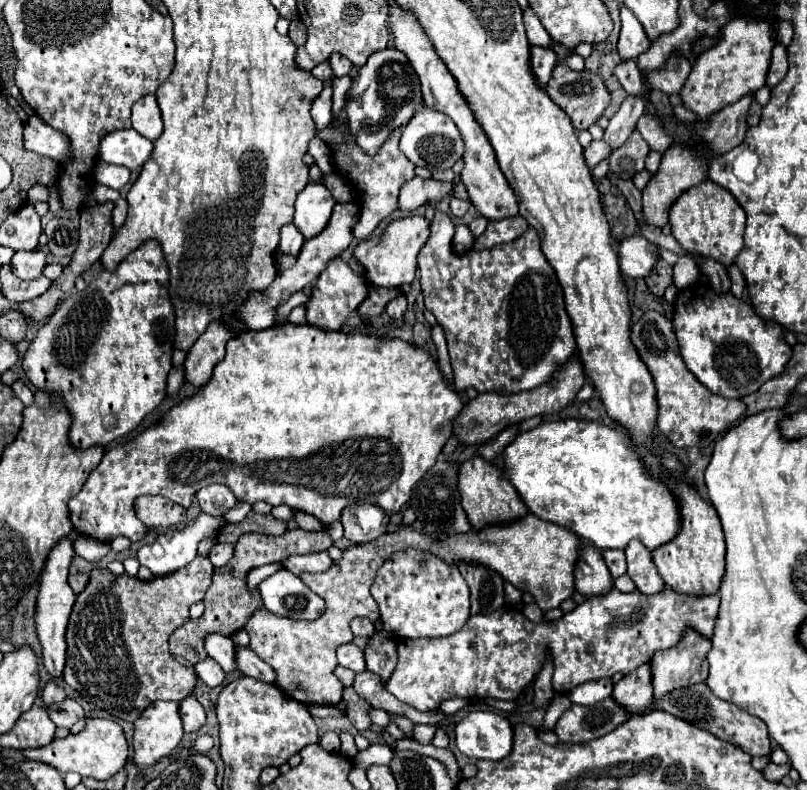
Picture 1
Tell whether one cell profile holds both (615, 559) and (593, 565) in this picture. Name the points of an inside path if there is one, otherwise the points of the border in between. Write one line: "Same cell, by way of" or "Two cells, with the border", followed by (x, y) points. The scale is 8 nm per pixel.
Two cells, with the border (601, 551), (602, 559), (605, 561), (605, 564), (607, 565), (607, 568), (609, 569), (609, 572), (611, 573), (611, 576), (614, 579)

